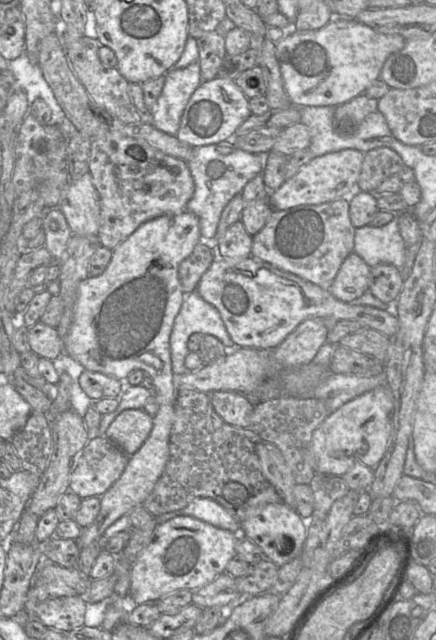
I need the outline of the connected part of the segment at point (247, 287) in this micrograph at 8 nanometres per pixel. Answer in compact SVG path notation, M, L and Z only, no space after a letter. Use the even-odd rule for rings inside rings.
M253 256L241 259L216 257L202 275L196 291L218 310L229 336L239 347L273 350L302 321L314 317L354 320L387 337L393 337L399 329L398 319L391 307L379 309L340 301L328 289Z

